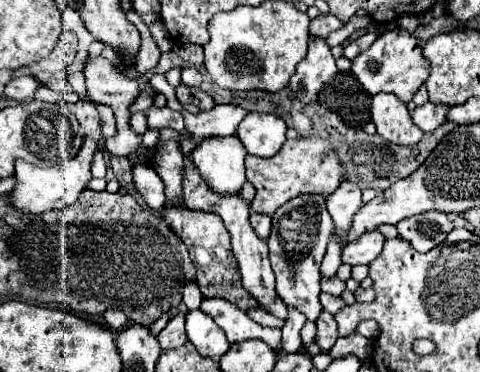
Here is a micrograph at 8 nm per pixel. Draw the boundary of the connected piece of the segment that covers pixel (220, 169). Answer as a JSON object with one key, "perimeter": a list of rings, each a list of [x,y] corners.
{"perimeter":[[[237,134],[229,138],[205,138],[191,154],[203,180],[219,194],[235,194],[245,182],[245,148]]]}

